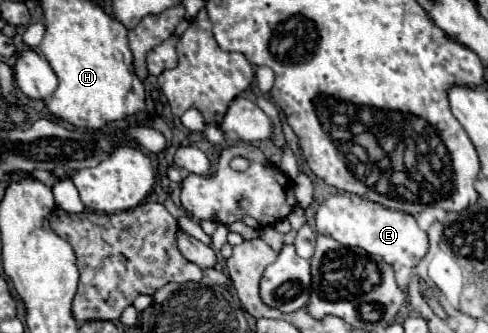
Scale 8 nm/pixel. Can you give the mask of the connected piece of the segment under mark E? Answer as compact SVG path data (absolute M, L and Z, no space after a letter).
M335 194L327 198L317 210L317 232L323 236L331 236L341 244L359 246L369 254L381 256L393 270L399 268L415 268L419 260L429 250L427 232L417 226L415 216L407 212L397 212L383 208L367 198L355 194Z

